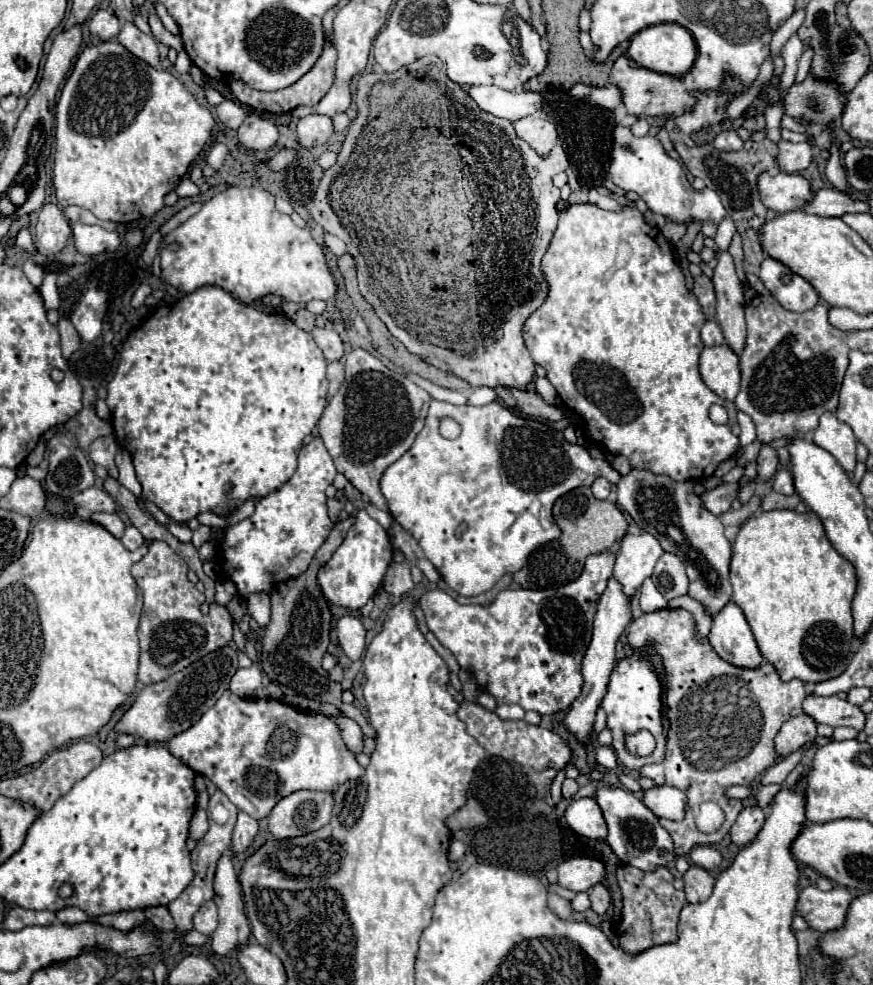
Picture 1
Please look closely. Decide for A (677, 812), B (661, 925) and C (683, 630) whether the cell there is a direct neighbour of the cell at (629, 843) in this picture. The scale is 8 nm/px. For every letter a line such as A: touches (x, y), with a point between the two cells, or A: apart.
A: touches (649, 809)
B: touches (641, 868)
C: touches (669, 835)

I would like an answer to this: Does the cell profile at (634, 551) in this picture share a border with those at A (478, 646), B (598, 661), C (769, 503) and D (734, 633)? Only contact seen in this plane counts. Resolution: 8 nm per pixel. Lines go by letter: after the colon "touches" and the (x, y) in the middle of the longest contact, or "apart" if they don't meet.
A: touches (614, 561)
B: touches (622, 587)
C: apart
D: apart

